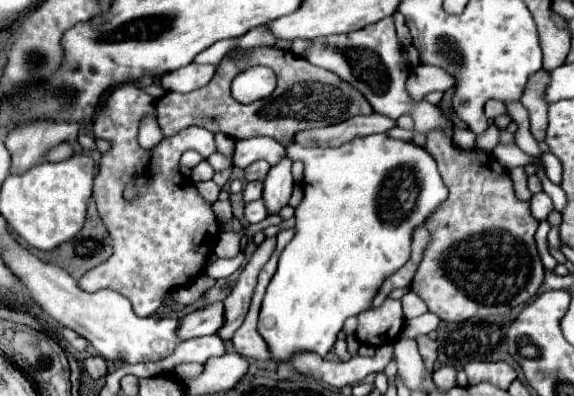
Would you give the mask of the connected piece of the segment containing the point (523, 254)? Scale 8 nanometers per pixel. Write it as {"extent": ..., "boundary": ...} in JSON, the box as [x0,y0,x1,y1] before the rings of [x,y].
{"extent":[411,131,545,321],"boundary":[[[431,131],[427,135],[425,149],[435,157],[443,183],[449,189],[449,197],[427,219],[427,229],[433,235],[433,243],[425,251],[425,257],[411,283],[411,291],[417,293],[429,311],[439,315],[443,321],[467,321],[471,317],[507,315],[513,307],[537,295],[543,283],[545,271],[535,247],[535,231],[539,227],[539,221],[531,217],[529,203],[515,197],[507,171],[493,155],[477,153],[473,149],[465,151],[441,131]]]}

